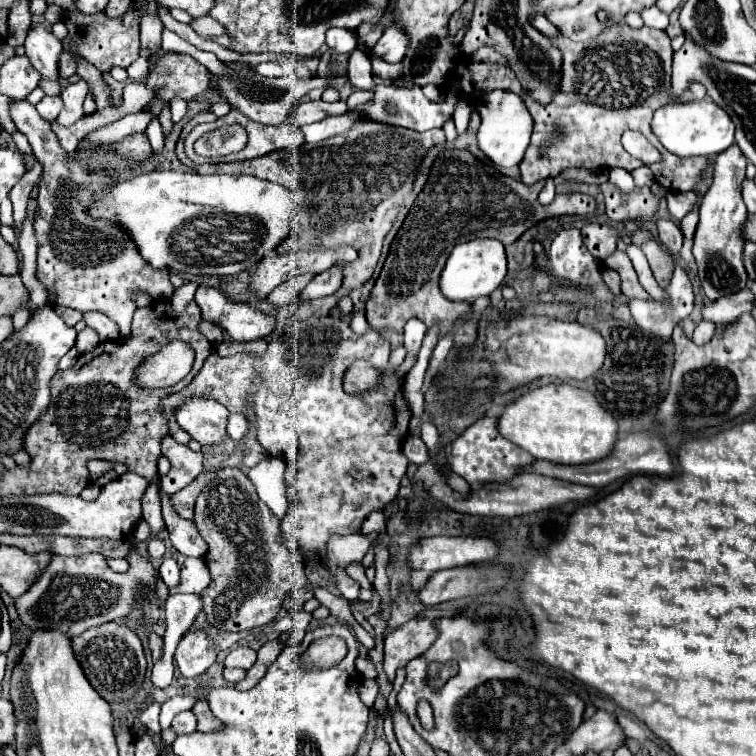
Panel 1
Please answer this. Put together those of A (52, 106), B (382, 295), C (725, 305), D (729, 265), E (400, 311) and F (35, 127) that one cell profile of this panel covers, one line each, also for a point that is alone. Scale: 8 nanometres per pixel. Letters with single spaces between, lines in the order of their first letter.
A
B E
C
D
F

